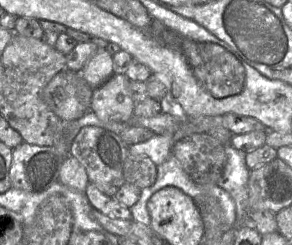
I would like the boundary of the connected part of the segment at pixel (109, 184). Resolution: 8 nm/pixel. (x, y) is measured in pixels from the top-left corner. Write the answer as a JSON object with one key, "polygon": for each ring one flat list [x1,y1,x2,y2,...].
{"polygon":[[87,125,80,129,73,140,69,155,74,156,85,168,90,183,104,194,114,196,125,183,123,169,128,147,119,134,103,126]]}

